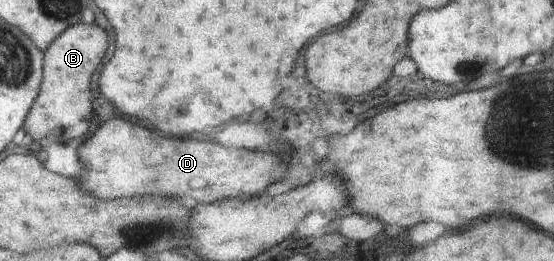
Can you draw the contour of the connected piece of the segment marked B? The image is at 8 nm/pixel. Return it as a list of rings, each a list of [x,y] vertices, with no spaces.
[[[75,24],[73,28],[69,28],[69,32],[65,32],[65,36],[61,36],[61,40],[57,40],[57,44],[53,44],[53,48],[45,50],[45,74],[44,82],[45,92],[41,88],[41,100],[35,99],[29,110],[29,120],[25,120],[25,130],[29,133],[35,144],[42,138],[49,138],[52,142],[61,142],[65,144],[73,138],[81,138],[85,136],[91,122],[91,76],[93,72],[99,68],[101,58],[105,56],[109,46],[107,34],[103,28],[95,26],[95,24]]]

